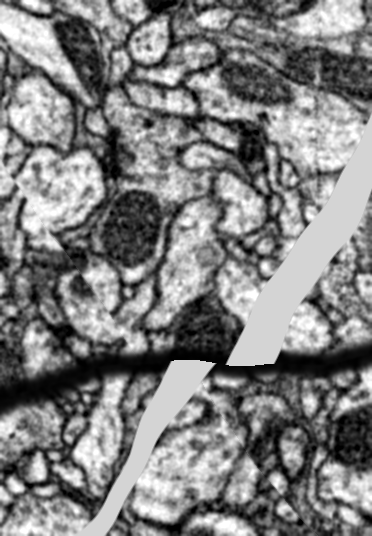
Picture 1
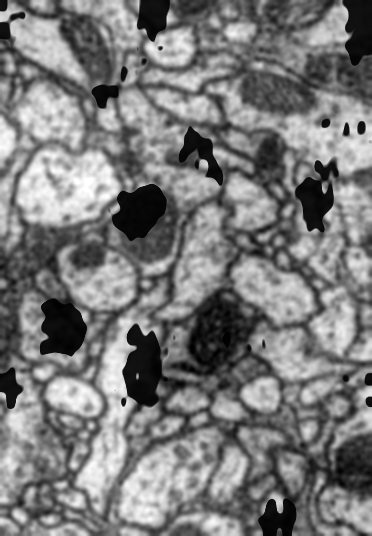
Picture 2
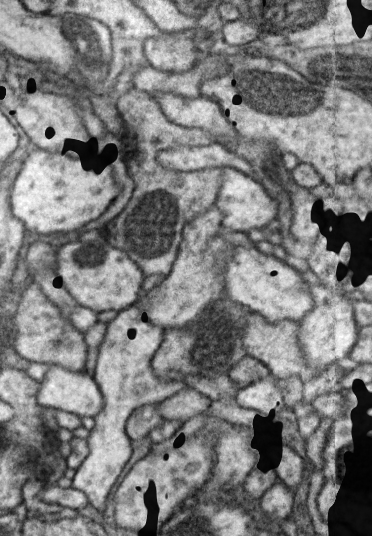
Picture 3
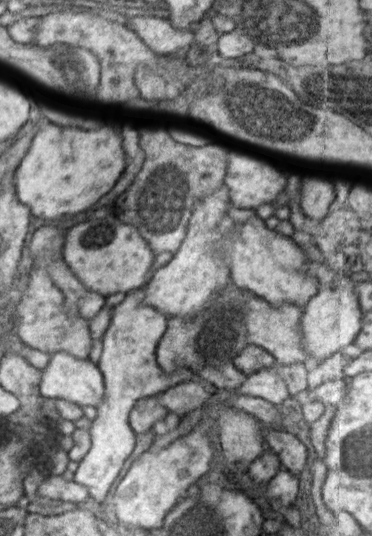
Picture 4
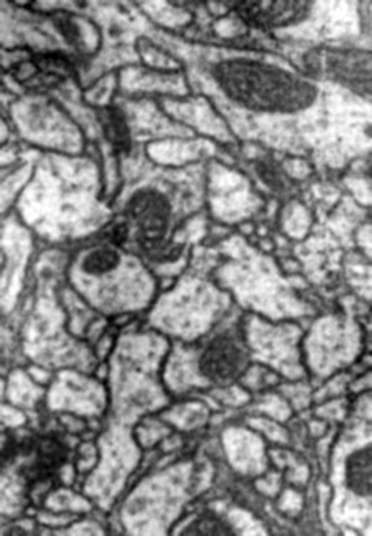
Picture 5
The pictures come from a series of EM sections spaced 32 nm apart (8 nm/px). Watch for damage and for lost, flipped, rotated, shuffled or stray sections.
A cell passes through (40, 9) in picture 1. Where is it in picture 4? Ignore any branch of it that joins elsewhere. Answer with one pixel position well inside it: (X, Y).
(25, 30)

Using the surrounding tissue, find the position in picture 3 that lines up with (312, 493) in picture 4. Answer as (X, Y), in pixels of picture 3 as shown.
(308, 504)

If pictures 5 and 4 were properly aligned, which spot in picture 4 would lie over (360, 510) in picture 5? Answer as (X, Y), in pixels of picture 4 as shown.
(354, 493)

